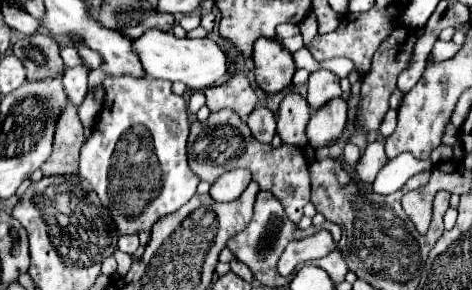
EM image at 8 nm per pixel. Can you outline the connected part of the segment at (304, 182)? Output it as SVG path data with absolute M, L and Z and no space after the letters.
M230 109L212 113L206 121L194 121L190 125L188 137L188 163L192 171L208 183L214 183L222 173L236 167L246 167L252 173L252 179L258 183L260 191L270 191L280 199L290 221L298 223L302 219L302 209L310 201L310 175L308 161L302 159L302 149L282 145L274 149L272 145L258 143L248 125Z

